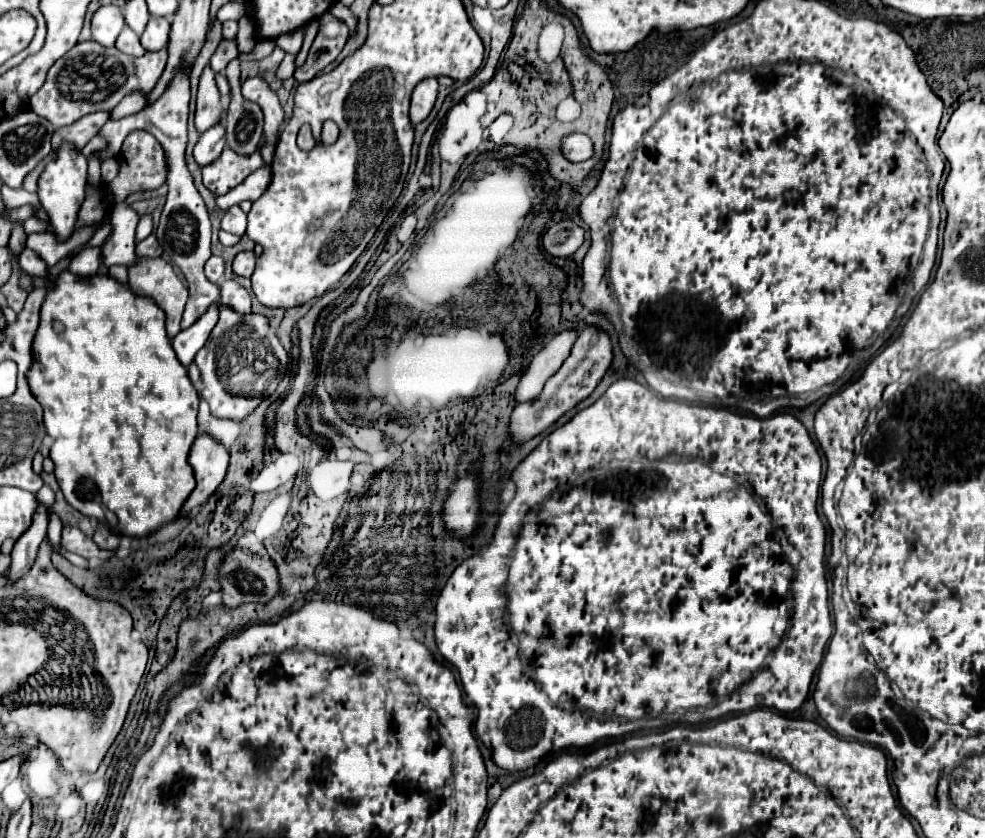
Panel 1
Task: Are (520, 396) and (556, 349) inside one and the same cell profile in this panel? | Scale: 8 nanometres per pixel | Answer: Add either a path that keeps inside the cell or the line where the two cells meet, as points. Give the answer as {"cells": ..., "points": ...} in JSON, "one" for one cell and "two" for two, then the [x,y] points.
{"cells":"one","points":[[538,371]]}

